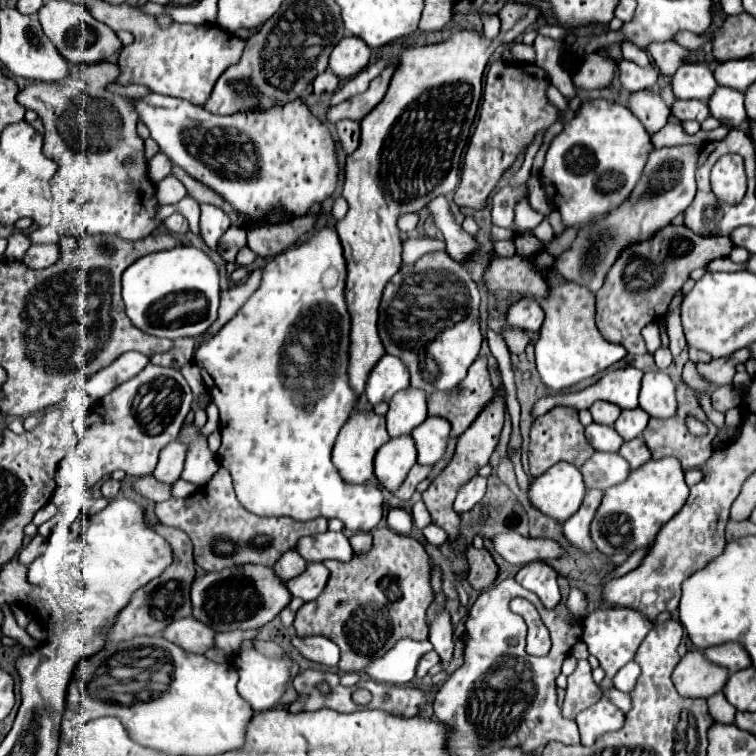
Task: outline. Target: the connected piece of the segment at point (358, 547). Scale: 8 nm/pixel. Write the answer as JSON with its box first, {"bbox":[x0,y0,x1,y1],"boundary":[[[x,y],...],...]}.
{"bbox":[350,532,372,554],"boundary":[[[356,532],[350,538],[350,544],[352,544],[354,554],[364,554],[364,552],[368,552],[372,548],[372,534],[370,532]]]}

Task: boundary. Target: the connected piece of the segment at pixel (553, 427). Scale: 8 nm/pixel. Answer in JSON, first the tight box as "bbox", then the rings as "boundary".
{"bbox":[528,406,594,476],"boundary":[[[556,406],[548,414],[540,416],[538,422],[530,428],[530,444],[528,444],[528,464],[530,464],[530,476],[544,474],[550,466],[564,460],[576,468],[580,468],[590,456],[594,454],[594,448],[584,438],[584,426],[578,420],[578,410]]]}

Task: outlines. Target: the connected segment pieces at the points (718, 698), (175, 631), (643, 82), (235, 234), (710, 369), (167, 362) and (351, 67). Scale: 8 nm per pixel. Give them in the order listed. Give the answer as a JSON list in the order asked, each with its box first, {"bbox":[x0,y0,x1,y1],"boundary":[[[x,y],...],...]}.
[{"bbox":[708,692,736,724],"boundary":[[[716,692],[714,696],[708,698],[708,708],[710,708],[710,716],[716,722],[722,722],[722,724],[732,724],[734,722],[736,708],[722,696],[722,692]]]},{"bbox":[164,616,216,654],"boundary":[[[192,616],[178,620],[164,630],[166,640],[194,654],[204,654],[206,650],[210,650],[214,646],[214,634],[216,632],[212,628],[206,628],[206,624],[194,620]]]},{"bbox":[618,60,658,92],"boundary":[[[622,60],[618,62],[618,72],[620,72],[620,82],[626,90],[630,92],[638,92],[638,90],[650,90],[656,80],[658,80],[658,70],[650,64],[646,68],[630,62],[630,60]]]},{"bbox":[220,226,246,262],"boundary":[[[230,226],[224,236],[220,238],[220,254],[224,256],[226,262],[234,262],[236,254],[240,248],[246,246],[246,230]]]},{"bbox":[698,348,752,386],"boundary":[[[750,348],[744,350],[744,360],[742,360],[740,354],[742,354],[742,352],[732,354],[732,356],[728,356],[728,358],[722,358],[722,360],[712,360],[712,362],[708,362],[708,364],[698,364],[698,372],[700,372],[706,380],[710,380],[712,384],[716,384],[716,386],[730,384],[734,372],[736,372],[736,364],[738,364],[738,362],[748,362],[748,360],[752,358]]]},{"bbox":[150,338,196,368],"boundary":[[[178,338],[178,340],[174,340],[174,344],[168,352],[160,352],[160,354],[150,356],[150,362],[158,364],[158,366],[180,368],[182,364],[192,362],[194,350],[196,350],[196,340],[194,338]]]},{"bbox":[330,36,370,78],"boundary":[[[344,36],[330,54],[330,70],[340,78],[352,78],[366,68],[370,60],[370,48],[366,42],[354,36]]]}]

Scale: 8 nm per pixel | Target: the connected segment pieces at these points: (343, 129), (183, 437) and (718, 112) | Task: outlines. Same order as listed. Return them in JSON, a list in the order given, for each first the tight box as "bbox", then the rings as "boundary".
[{"bbox":[336,120,360,154],"boundary":[[[340,120],[336,122],[336,134],[346,154],[352,154],[360,144],[360,122]]]},{"bbox":[178,406,220,488],"boundary":[[[216,406],[216,416],[218,416],[218,422],[210,422],[208,420],[206,424],[198,428],[194,422],[190,424],[184,424],[182,432],[178,434],[178,440],[182,444],[186,444],[186,462],[184,462],[184,470],[182,470],[182,480],[186,482],[192,482],[194,486],[202,488],[208,484],[208,480],[218,472],[220,464],[218,464],[218,458],[214,452],[210,452],[208,448],[208,436],[216,430],[220,425],[219,410]]]},{"bbox":[708,86,746,128],"boundary":[[[718,86],[714,94],[708,98],[708,108],[710,114],[728,128],[738,128],[742,122],[746,122],[744,94],[734,88]]]}]

